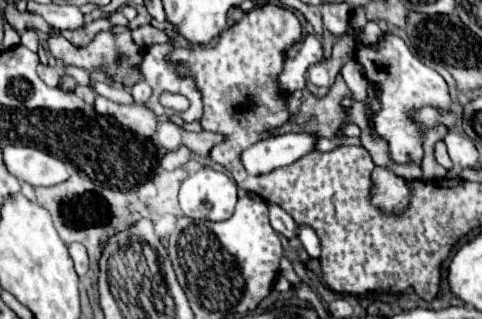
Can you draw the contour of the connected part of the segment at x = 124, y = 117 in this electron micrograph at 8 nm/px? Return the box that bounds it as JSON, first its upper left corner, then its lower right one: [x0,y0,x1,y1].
[95,81,157,135]

